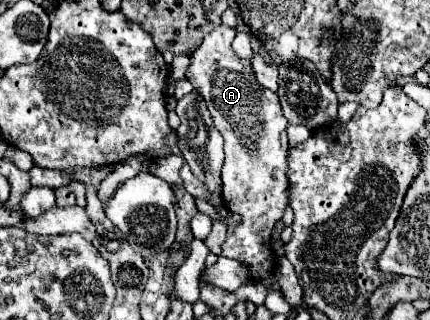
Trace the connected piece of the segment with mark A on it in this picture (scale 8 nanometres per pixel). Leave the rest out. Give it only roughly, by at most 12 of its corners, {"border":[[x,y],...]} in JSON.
{"border":[[220,25],[190,55],[224,137],[222,255],[254,281],[288,205],[288,121]]}

